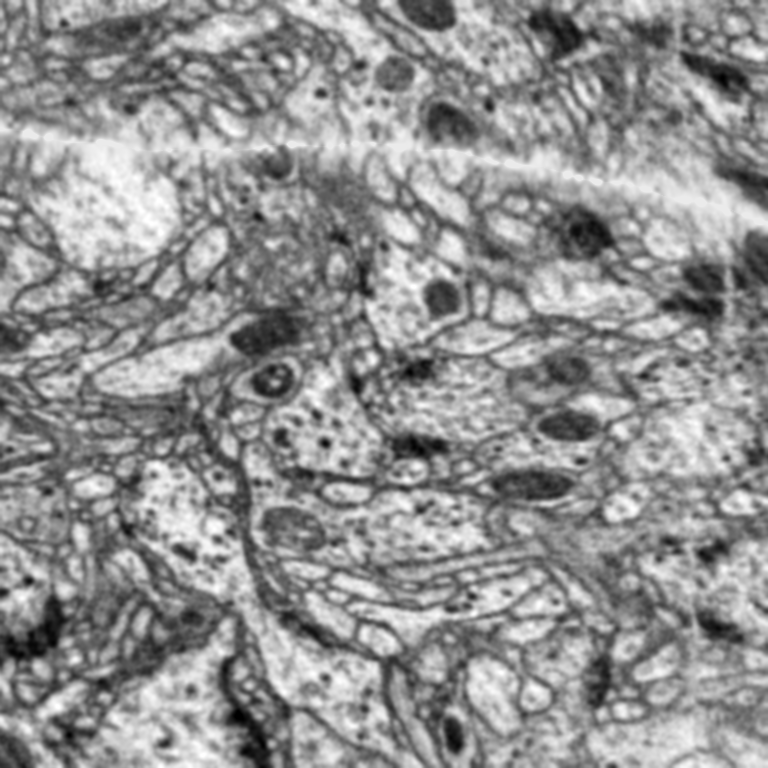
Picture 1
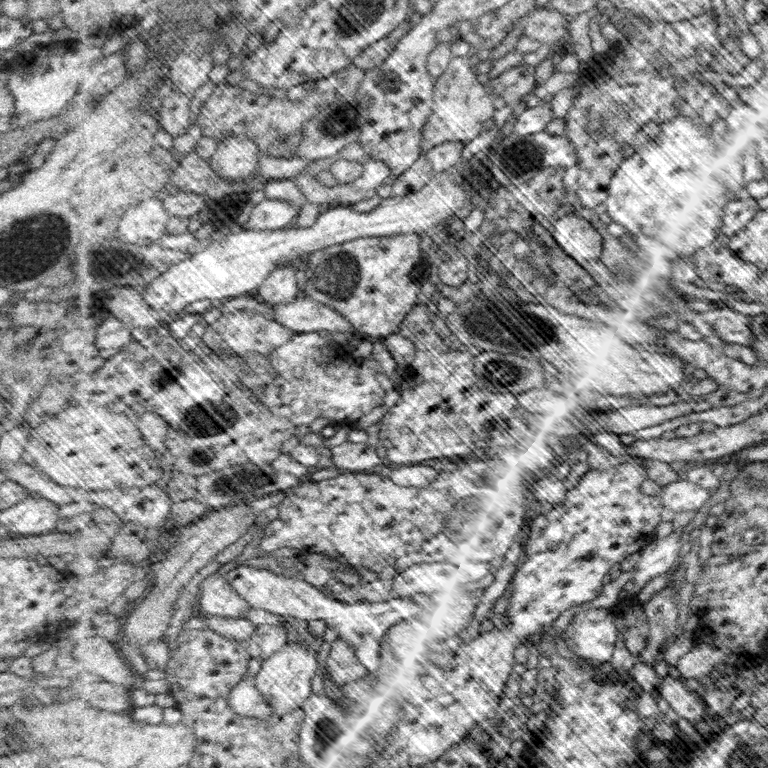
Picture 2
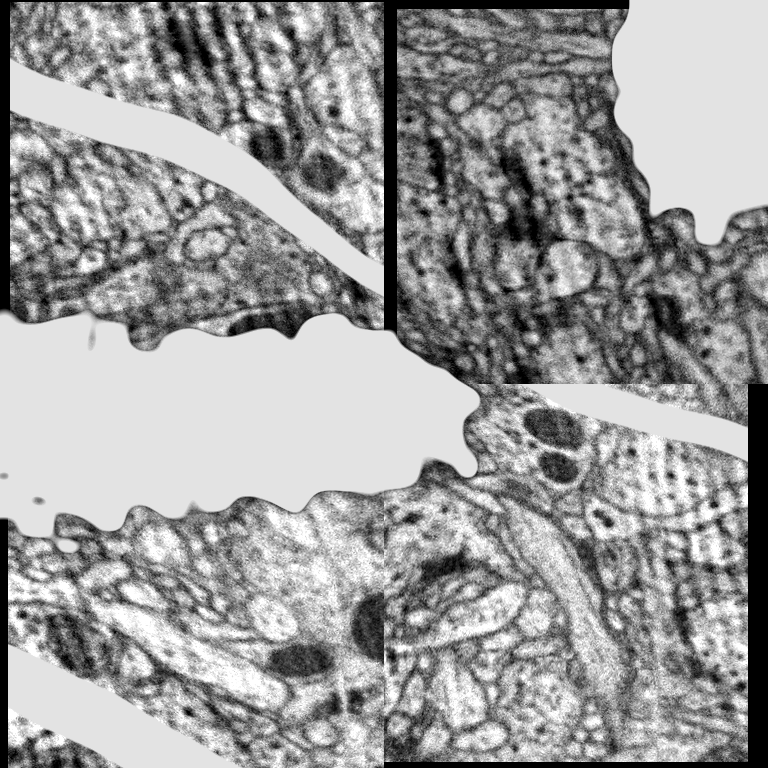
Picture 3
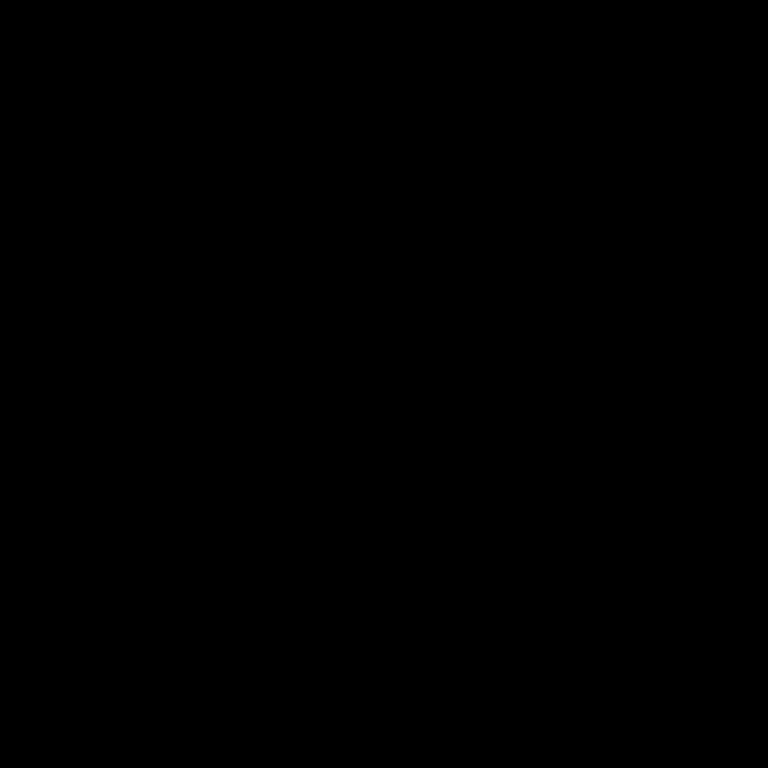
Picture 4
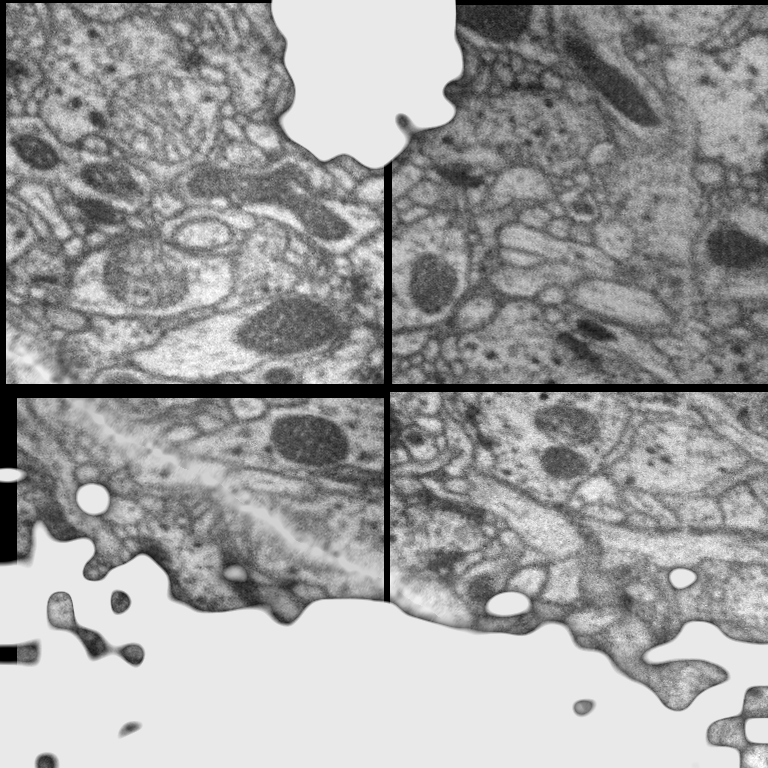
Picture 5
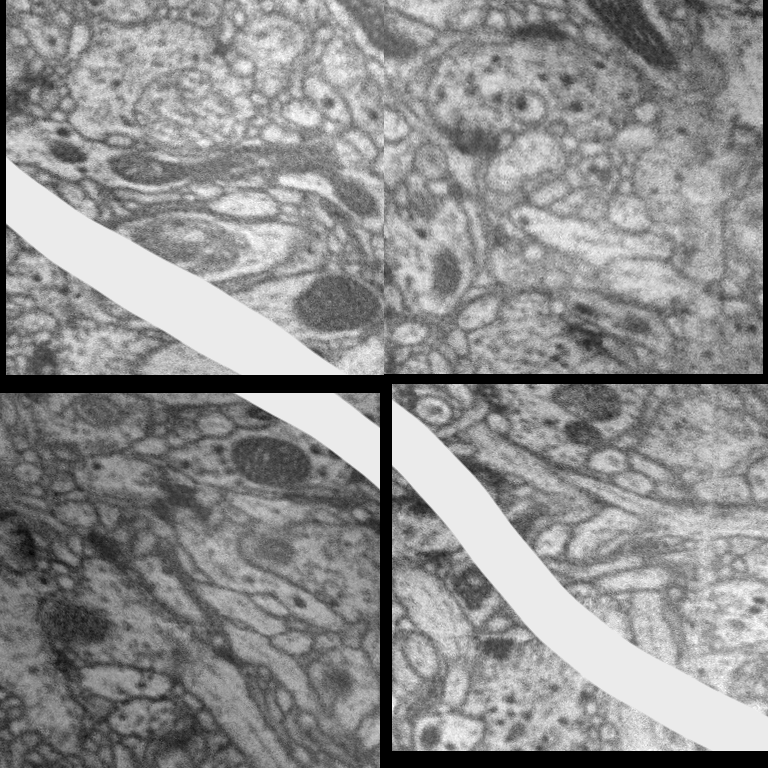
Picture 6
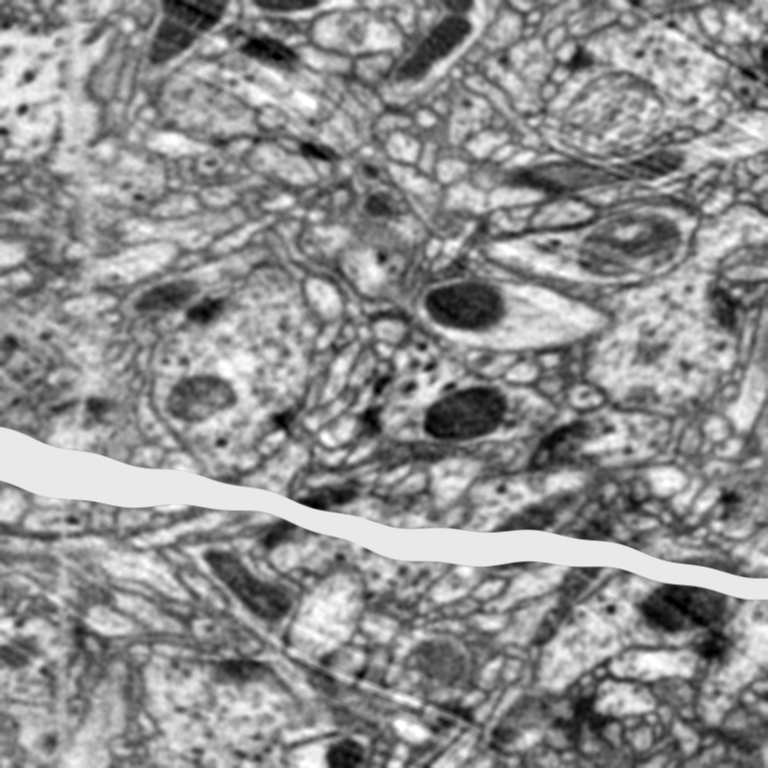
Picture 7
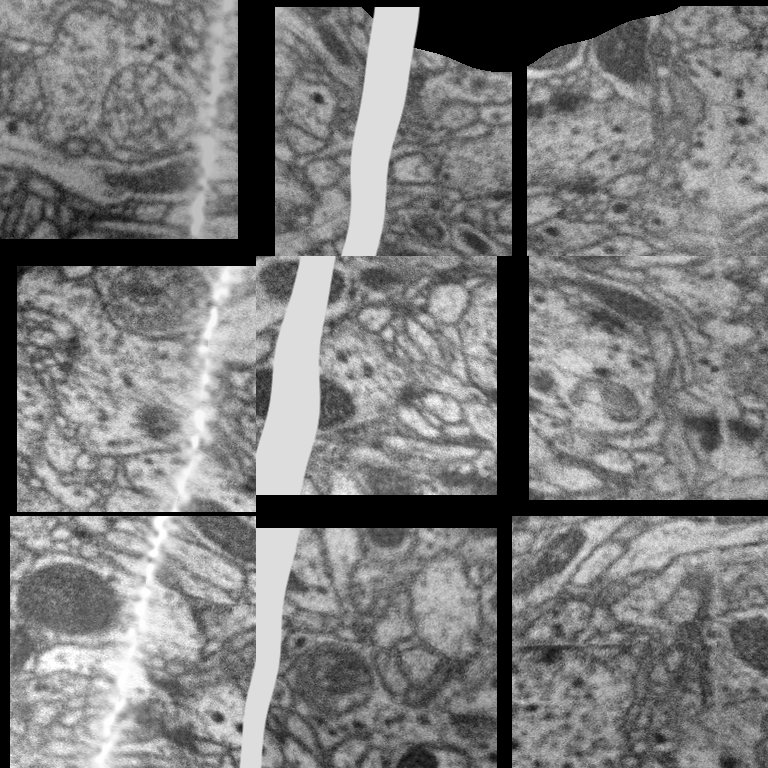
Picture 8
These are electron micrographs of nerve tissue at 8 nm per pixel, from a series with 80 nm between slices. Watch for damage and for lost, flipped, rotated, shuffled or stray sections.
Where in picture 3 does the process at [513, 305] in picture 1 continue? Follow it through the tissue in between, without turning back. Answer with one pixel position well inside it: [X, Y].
[136, 665]

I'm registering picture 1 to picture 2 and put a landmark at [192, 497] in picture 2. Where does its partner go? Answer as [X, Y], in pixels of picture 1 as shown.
[577, 492]

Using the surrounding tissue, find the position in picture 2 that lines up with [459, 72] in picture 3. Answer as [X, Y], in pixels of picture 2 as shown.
[705, 446]

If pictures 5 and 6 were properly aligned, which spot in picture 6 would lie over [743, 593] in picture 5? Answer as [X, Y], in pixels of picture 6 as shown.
[762, 562]

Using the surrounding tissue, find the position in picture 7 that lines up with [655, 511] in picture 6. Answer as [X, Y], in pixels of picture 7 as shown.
[115, 550]

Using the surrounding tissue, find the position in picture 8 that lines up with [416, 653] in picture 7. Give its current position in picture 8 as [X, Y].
[353, 667]

